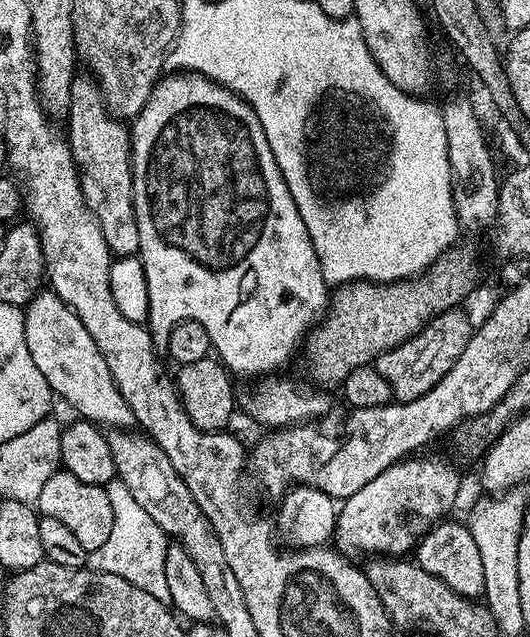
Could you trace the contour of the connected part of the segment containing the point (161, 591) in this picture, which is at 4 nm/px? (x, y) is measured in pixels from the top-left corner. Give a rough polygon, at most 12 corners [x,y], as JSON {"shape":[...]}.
{"shape":[[115,477],[105,484],[112,537],[93,570],[169,604],[168,536]]}

